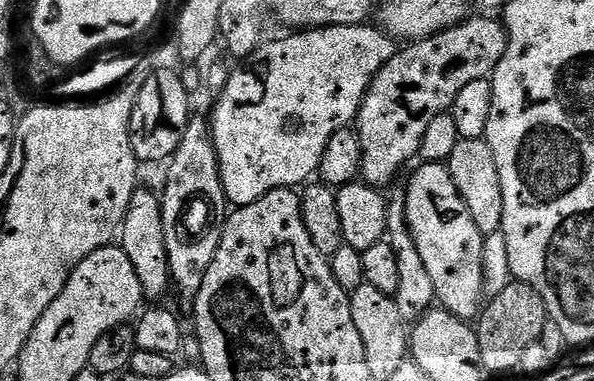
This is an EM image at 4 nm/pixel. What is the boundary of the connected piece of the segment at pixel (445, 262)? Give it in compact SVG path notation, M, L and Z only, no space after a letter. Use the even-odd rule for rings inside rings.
M424 162L413 172L408 188L403 193L405 220L422 256L422 263L433 281L439 305L456 318L475 319L486 298L482 276L482 252L486 236L478 224L474 224L474 216L470 216L470 208L466 208L454 184L454 176L450 176L443 162Z

